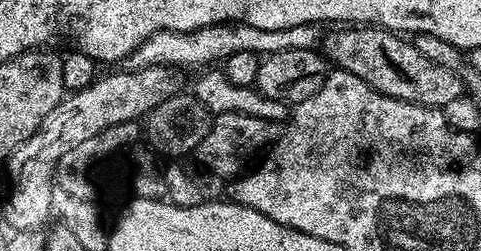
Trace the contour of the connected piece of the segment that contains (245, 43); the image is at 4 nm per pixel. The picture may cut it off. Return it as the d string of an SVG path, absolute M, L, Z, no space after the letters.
M215 23L212 27L202 27L197 31L155 31L150 38L146 40L146 42L141 45L139 49L136 50L136 54L134 56L135 62L140 65L163 65L166 67L170 67L173 69L181 69L180 67L196 67L195 69L201 68L203 65L212 65L215 61L223 61L226 57L230 57L230 53L242 53L243 51L252 51L254 54L259 55L261 57L265 55L269 55L270 53L278 53L282 49L306 49L307 47L315 48L318 43L318 35L316 39L316 31L317 28L313 26L311 23L307 23L306 25L294 25L294 29L282 29L279 31L278 29L254 29L250 25L246 25L245 23Z

